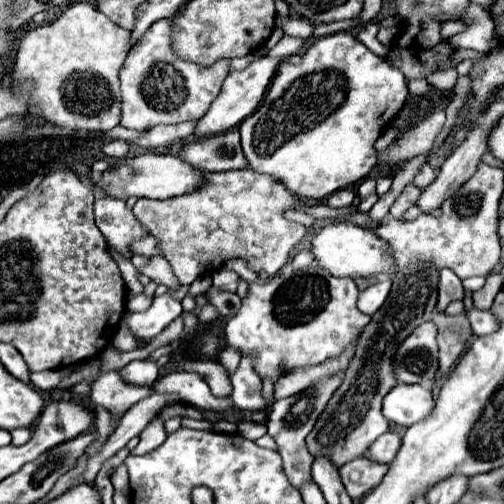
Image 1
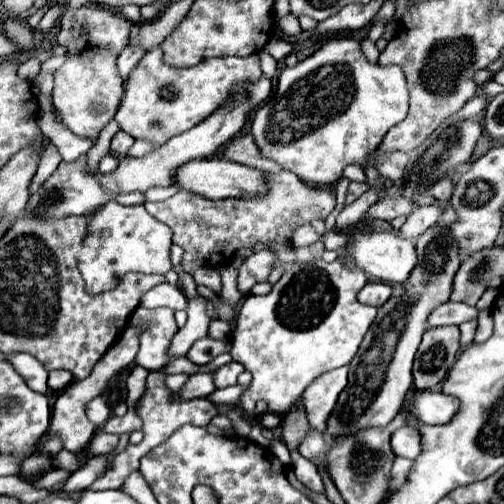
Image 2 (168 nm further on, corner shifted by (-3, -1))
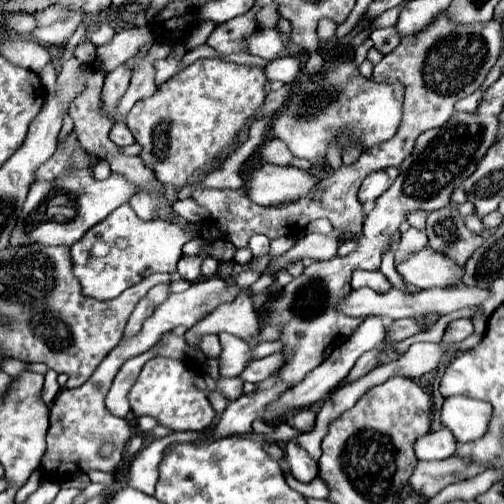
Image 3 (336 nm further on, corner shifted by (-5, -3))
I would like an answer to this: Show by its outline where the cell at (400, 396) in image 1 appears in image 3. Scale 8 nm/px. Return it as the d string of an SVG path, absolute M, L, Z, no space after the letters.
M449 396L441 408L441 424L451 430L457 442L471 442L485 434L491 418L491 404L467 396Z

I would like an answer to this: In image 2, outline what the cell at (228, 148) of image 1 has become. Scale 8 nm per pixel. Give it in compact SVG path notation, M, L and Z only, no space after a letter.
M241 134L241 136L235 136L227 146L225 146L225 158L231 160L231 162L239 162L239 164L245 164L245 166L251 166L251 168L257 168L257 170L263 170L267 174L275 174L275 172L281 172L283 168L275 162L275 160L267 160L261 150L257 148L255 140L251 134Z

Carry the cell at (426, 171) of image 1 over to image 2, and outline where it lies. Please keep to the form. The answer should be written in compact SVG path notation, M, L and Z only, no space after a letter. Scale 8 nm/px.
M441 178L437 180L437 184L433 184L433 188L429 188L429 192L441 200L441 202L449 202L451 196L453 196L453 182L451 178Z

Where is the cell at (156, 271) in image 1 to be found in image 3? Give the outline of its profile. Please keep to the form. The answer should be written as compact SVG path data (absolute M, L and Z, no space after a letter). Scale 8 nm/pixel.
M263 272L261 278L259 278L255 284L251 284L249 288L251 288L251 292L263 292L263 290L269 288L273 282L275 282L275 276L273 276L271 272Z

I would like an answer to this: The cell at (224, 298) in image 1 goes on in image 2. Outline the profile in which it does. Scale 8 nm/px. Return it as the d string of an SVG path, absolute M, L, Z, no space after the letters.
M201 266L201 268L197 268L195 272L193 272L193 280L197 282L197 284L203 284L203 286L207 286L209 290L221 290L221 274L219 274L219 270L217 268L213 268L213 266Z

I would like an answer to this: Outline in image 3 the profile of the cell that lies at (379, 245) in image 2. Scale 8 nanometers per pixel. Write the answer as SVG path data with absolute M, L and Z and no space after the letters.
M427 246L425 250L409 254L401 264L395 266L395 270L405 280L405 284L411 284L419 290L435 286L445 288L457 284L463 276L463 268L455 266L447 256Z

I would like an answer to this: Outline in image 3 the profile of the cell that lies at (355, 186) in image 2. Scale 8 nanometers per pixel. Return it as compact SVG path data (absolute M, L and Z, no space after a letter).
M385 170L369 174L359 188L359 202L373 202L389 188L389 176Z

